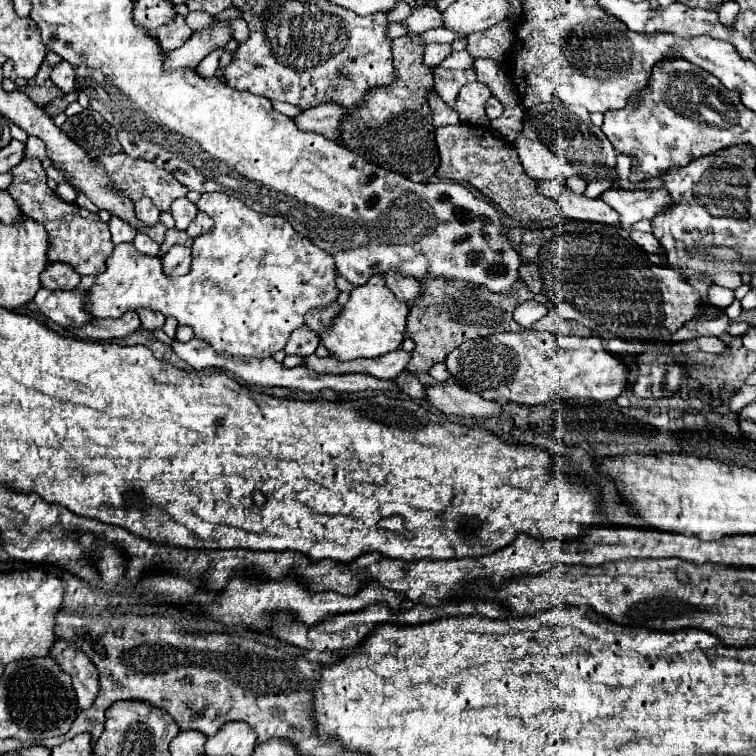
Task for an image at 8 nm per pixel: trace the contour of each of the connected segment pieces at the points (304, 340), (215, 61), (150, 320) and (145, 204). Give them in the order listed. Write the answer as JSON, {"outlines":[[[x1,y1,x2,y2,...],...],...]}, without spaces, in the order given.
{"outlines":[[[303,326,303,330,295,330,291,334,291,338,287,340,285,346,285,354,287,356,309,356,317,350,319,346,319,336,315,336,315,332,311,332,309,328]],[[217,49,206,56,197,67,197,73,203,76,203,78,213,77,215,72,219,69,219,60,223,52,223,49]],[[139,310,137,314,139,314,139,318,141,318,143,328,149,330,149,332,159,330,159,328,163,328,163,324,165,324,163,314,155,314,155,312,151,312,151,310]],[[141,198,135,202,135,214,137,214,137,220,147,228,155,226,159,220,159,210,151,204,149,198]]]}

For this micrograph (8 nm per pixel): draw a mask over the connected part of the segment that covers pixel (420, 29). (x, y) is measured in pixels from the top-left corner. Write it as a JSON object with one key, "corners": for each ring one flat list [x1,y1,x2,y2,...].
{"corners":[[419,6,413,10,413,14,405,20,407,28,413,34,423,34,429,28,443,26,443,12,439,12,435,6]]}

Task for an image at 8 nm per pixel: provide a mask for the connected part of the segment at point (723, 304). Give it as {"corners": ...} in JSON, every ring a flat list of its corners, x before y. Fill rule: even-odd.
{"corners":[[713,286,713,290,709,290,709,302,719,306,719,308,727,308,731,302,735,300,735,292,723,286]]}

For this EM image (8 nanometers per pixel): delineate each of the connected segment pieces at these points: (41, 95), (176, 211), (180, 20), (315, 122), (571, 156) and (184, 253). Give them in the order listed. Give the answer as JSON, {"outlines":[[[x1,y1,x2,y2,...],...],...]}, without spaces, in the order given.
{"outlines":[[[45,80,41,86,27,86,27,88,19,88,19,90,25,90,27,96,37,104,37,106,43,106,47,104,49,100,57,98,57,96,63,96,63,92,51,82,51,80]],[[179,198,179,200,175,200,173,204,171,204,171,216,175,218,175,226,179,228,179,230,187,230,187,226,189,226,189,222,195,218,195,214,197,214,197,206,193,204,193,202,189,202,187,198]],[[177,14,175,22,171,26,163,26,159,30,153,30,153,34,159,38,159,44,163,46,163,50,171,52,171,50,179,48,185,40,189,40,189,36,193,34,193,30,185,22,185,18]],[[315,106,309,110,303,110,295,120,295,124,301,130,313,130,323,134,329,140,337,140,341,134,341,122,349,116,347,108,343,106]],[[563,102,537,104,525,110,523,118,527,132,521,130,515,138,515,150,525,172,535,180,555,180,581,176,583,180,597,180,611,174,615,168,615,150,607,136,597,128,583,106,565,106]],[[171,246,169,252,163,256,163,268,165,274,171,276,183,276,191,270,191,248,187,246]]]}

